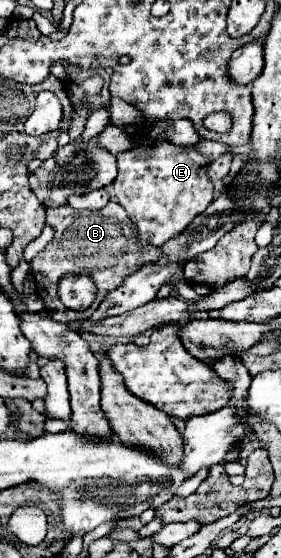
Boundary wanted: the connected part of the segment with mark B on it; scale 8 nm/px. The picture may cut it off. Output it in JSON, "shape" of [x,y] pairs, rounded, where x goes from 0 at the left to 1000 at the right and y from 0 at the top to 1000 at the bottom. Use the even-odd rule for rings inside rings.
{"shape":[[[388,364],[367,375],[260,375],[253,367],[210,367],[167,375],[167,400],[189,403],[196,425],[181,435],[160,439],[153,450],[132,453],[110,468],[110,489],[132,507],[132,529],[153,536],[174,565],[203,575],[246,575],[253,557],[210,539],[203,511],[224,493],[274,489],[310,493],[331,500],[345,514],[345,539],[359,539],[466,482],[495,482],[523,468],[566,464],[566,446],[537,435],[509,435],[473,396],[445,385],[445,378],[416,364]]]}

